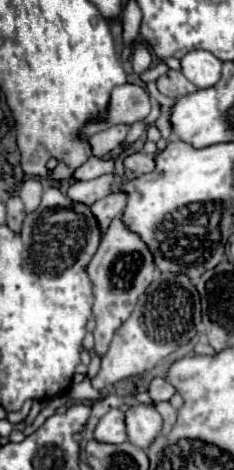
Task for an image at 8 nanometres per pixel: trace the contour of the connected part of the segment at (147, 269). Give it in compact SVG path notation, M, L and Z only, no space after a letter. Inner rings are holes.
M120 216L112 220L110 228L104 232L102 242L92 258L92 262L88 264L88 278L92 282L92 292L94 292L94 320L96 320L96 328L94 328L94 352L96 356L92 356L92 362L88 366L88 376L94 378L98 374L100 368L100 358L108 352L110 340L114 336L114 332L126 322L126 318L130 316L130 312L134 310L134 304L138 302L138 298L142 296L142 292L146 292L146 288L150 286L156 266L152 260L152 254L148 252L146 244L138 238L138 234L130 232Z

